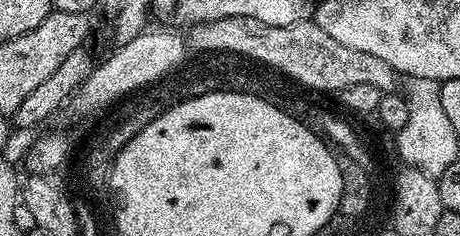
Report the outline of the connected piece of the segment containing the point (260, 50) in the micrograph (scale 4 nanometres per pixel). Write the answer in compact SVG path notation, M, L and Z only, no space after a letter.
M248 17L214 19L210 23L197 24L193 40L201 47L231 47L269 60L298 79L313 84L315 93L340 93L348 85L376 85L376 89L390 93L400 82L398 72L388 65L388 61L380 61L380 57L372 57L372 53L360 53L360 49L348 49L348 45L340 45L340 41L328 37L328 33L324 33L324 29L320 29L320 25L313 21L296 25L264 25Z

